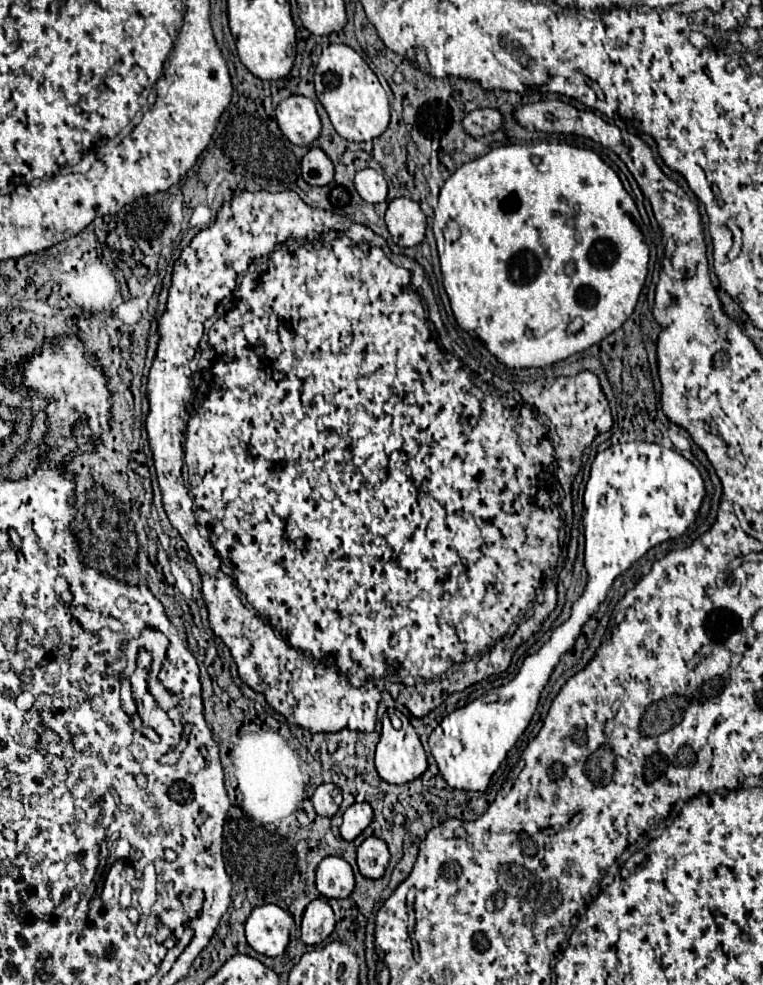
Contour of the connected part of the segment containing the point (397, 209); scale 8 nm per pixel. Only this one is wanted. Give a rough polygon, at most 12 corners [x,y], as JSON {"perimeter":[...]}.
{"perimeter":[[418,202],[388,204],[386,226],[398,246],[424,240],[426,216]]}

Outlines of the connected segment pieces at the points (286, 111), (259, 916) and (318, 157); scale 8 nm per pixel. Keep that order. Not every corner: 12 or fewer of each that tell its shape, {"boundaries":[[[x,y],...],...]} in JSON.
{"boundaries":[[[290,96],[276,108],[282,134],[296,146],[320,136],[316,106]],[[274,904],[246,920],[248,944],[280,956],[294,920]],[[320,148],[302,158],[302,178],[310,186],[326,186],[334,166]]]}

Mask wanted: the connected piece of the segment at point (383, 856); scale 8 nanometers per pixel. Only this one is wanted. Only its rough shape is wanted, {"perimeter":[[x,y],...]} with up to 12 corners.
{"perimeter":[[370,836],[358,848],[358,868],[366,878],[382,878],[388,846]]}

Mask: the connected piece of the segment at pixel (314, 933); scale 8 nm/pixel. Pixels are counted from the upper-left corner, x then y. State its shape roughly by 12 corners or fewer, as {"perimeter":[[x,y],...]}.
{"perimeter":[[316,898],[304,910],[300,940],[324,942],[336,924],[328,902]]}

